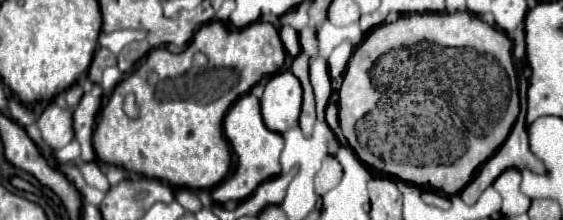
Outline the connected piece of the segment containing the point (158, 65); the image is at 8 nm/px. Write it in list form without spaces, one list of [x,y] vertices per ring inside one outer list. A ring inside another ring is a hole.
[[[223,21],[205,23],[193,35],[193,41],[189,43],[189,47],[183,53],[171,53],[165,47],[157,47],[157,49],[147,53],[147,57],[141,61],[139,69],[133,75],[125,75],[119,81],[119,85],[115,87],[107,105],[101,111],[101,119],[99,119],[95,133],[93,133],[95,153],[105,163],[121,165],[125,169],[137,171],[137,173],[151,177],[151,179],[161,179],[161,181],[175,185],[175,187],[211,189],[213,185],[221,183],[227,177],[229,167],[231,167],[229,143],[221,135],[223,133],[221,123],[223,123],[227,109],[231,107],[231,103],[235,103],[237,97],[249,93],[251,87],[257,85],[265,75],[277,73],[283,67],[283,63],[285,63],[285,49],[283,49],[283,43],[279,39],[277,29],[271,23],[257,21],[257,23],[251,23],[243,29],[229,29]],[[195,51],[203,51],[209,55],[209,65],[203,67],[203,73],[195,71],[191,65]],[[149,69],[157,71],[161,83],[173,85],[173,91],[165,89],[163,99],[159,99],[159,101],[155,99],[155,87],[147,85],[147,71]],[[129,93],[133,93],[135,101],[137,101],[137,109],[139,109],[137,119],[127,117],[127,113],[123,111],[123,101]]]

